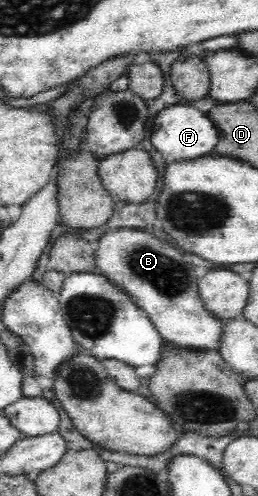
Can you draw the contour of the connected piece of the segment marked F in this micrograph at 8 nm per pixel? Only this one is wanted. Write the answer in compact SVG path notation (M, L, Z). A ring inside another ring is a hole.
M180 102L160 110L152 126L154 128L150 134L150 142L167 164L176 160L198 159L211 152L218 142L218 130L208 113L203 113L200 109L188 104L182 105Z

